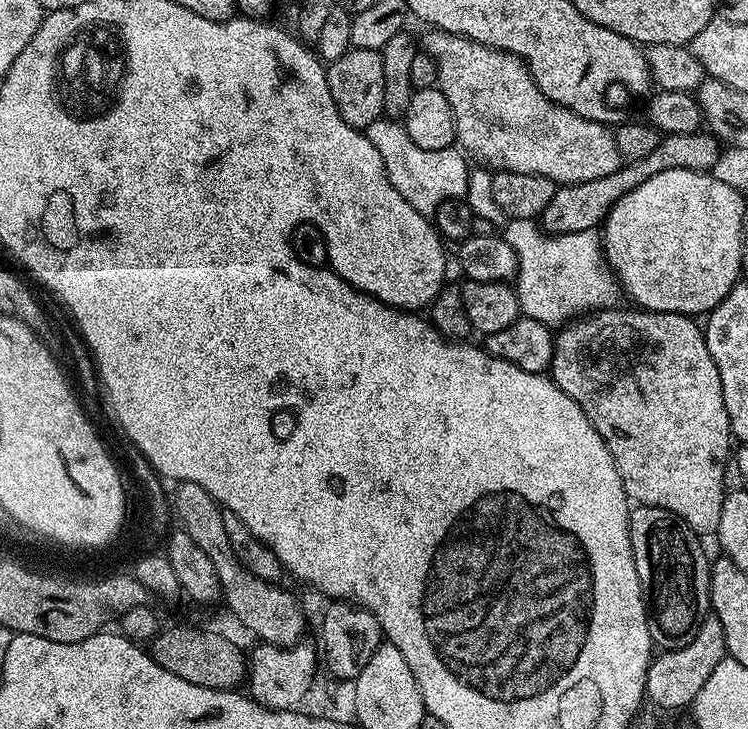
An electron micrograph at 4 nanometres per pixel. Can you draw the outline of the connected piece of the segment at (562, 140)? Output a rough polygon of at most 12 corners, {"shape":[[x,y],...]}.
{"shape":[[425,32],[456,140],[558,186],[622,167],[613,129],[517,56]]}

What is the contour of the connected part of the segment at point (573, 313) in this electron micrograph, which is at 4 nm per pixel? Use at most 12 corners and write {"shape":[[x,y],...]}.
{"shape":[[509,219],[523,315],[563,326],[617,307],[595,231]]}

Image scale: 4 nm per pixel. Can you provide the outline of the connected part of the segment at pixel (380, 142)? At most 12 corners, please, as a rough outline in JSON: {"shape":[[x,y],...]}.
{"shape":[[403,123],[364,133],[391,185],[420,213],[466,196],[457,147],[423,150]]}

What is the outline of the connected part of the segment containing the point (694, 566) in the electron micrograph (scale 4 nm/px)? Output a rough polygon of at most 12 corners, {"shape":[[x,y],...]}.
{"shape":[[629,511],[653,645],[686,646],[712,607],[701,537]]}

